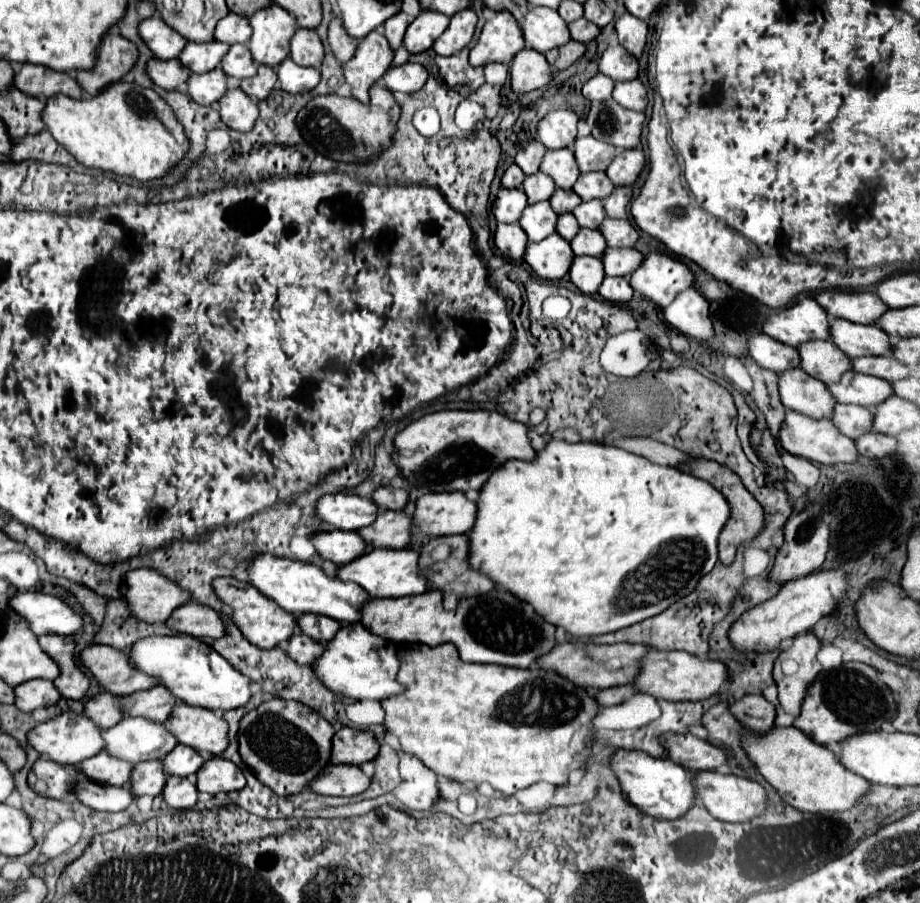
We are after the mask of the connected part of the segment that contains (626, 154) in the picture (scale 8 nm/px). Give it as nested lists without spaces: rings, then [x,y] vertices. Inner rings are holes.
[[[639,148],[623,150],[609,164],[607,176],[615,186],[631,186],[639,178],[639,174],[643,172],[643,166],[645,166],[643,150],[639,150]]]

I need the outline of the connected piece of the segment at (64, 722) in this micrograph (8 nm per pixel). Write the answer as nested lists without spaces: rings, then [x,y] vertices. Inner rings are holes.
[[[65,712],[47,722],[37,724],[27,732],[27,744],[33,746],[39,754],[49,756],[57,764],[73,764],[73,766],[99,754],[105,748],[105,742],[101,738],[101,728],[95,726],[87,716],[75,712]]]

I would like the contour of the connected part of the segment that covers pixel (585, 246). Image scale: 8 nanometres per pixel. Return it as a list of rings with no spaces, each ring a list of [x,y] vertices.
[[[583,228],[583,230],[579,230],[577,238],[571,240],[571,248],[573,248],[573,252],[577,256],[587,254],[587,256],[601,258],[603,252],[605,252],[605,248],[607,248],[607,242],[605,242],[605,238],[603,238],[603,234],[599,230],[587,230],[587,228]]]

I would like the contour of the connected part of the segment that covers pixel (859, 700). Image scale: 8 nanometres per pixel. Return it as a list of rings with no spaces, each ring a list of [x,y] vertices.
[[[847,662],[841,668],[825,670],[815,678],[815,682],[807,688],[801,712],[793,726],[817,744],[837,744],[853,734],[879,730],[885,720],[891,720],[895,708],[897,704],[893,694],[883,684],[875,668],[861,662]]]

